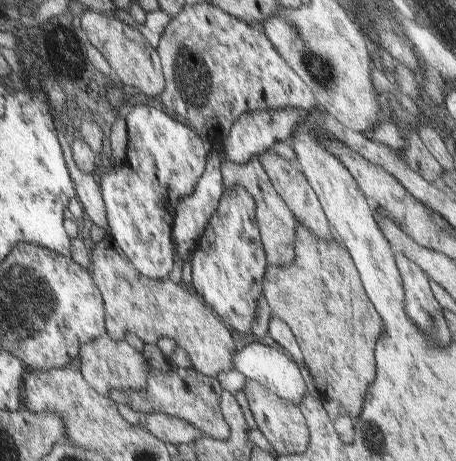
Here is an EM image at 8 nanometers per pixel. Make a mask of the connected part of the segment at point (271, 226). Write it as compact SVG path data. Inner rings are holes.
M252 157L245 165L236 164L235 162L225 165L222 169L222 177L224 177L224 184L230 186L230 188L239 184L252 195L257 208L257 223L260 225L262 244L268 254L268 264L276 266L291 264L295 259L293 242L297 221L282 197L278 195L276 189L272 186L258 157Z

